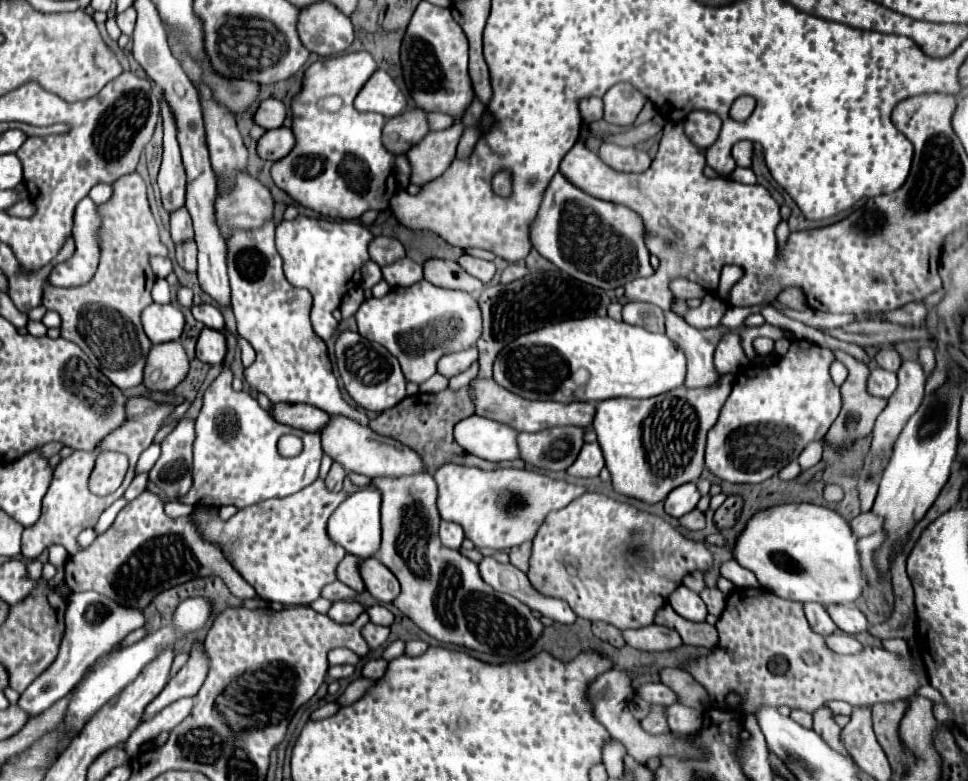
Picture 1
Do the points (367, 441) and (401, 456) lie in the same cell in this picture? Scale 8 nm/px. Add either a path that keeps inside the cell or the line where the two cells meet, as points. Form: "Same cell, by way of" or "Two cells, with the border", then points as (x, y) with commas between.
Same cell, by way of (383, 450)

